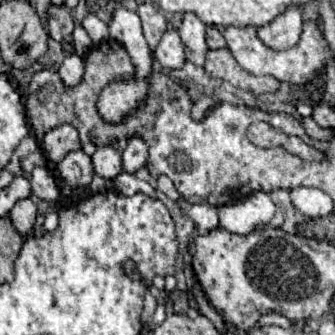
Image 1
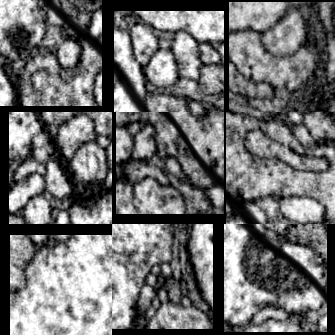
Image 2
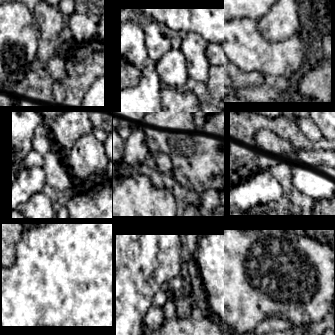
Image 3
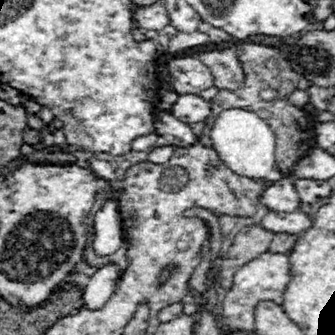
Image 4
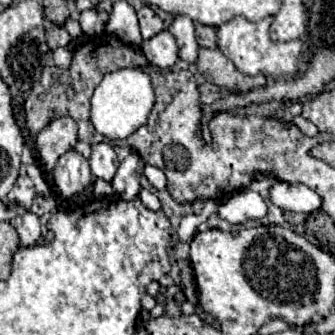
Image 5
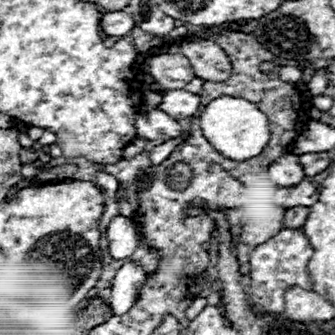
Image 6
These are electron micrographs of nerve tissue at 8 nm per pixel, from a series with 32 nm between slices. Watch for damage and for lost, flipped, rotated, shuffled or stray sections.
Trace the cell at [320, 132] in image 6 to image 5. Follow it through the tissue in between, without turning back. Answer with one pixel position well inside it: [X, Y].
[123, 22]

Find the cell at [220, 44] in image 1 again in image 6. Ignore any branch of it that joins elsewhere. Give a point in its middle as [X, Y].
[294, 218]

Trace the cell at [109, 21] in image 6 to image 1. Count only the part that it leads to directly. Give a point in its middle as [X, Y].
[24, 214]

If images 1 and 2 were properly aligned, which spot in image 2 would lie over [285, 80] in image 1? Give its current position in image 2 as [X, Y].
[284, 88]

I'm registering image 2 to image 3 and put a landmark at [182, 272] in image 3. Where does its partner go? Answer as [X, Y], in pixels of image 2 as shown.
[172, 257]

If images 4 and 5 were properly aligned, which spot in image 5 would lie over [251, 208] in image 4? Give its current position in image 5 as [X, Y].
[183, 76]

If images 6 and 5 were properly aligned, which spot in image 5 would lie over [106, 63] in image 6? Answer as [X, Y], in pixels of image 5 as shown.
[70, 239]

